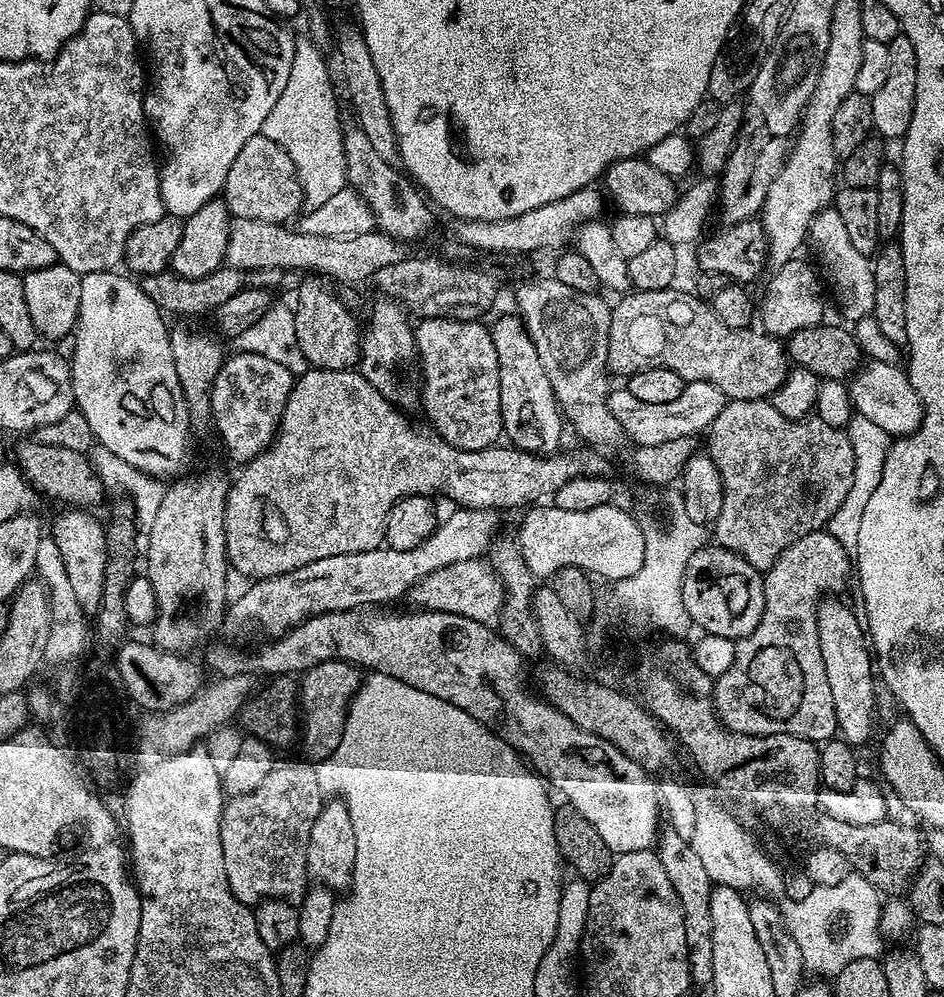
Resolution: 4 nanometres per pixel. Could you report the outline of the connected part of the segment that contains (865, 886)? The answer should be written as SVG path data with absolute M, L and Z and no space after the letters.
M849 872L835 886L814 886L806 898L787 899L783 903L781 916L798 942L805 971L816 976L832 976L855 959L879 959L883 955L884 939L878 928L882 898L861 875Z

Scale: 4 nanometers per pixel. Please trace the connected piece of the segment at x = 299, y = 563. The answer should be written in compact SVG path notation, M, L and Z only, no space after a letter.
M309 367L308 371L295 377L292 393L286 402L286 410L280 419L280 428L276 432L276 439L273 440L267 450L258 458L249 461L243 465L244 473L237 480L231 481L228 489L228 501L224 511L224 546L228 553L228 562L233 569L236 568L244 576L249 576L249 581L268 580L271 576L282 576L287 572L293 572L296 568L306 566L318 558L334 558L334 554L358 554L366 550L374 550L385 543L386 533L388 531L388 516L392 508L402 498L407 496L426 496L435 497L435 492L441 492L444 496L449 496L452 500L457 500L457 505L466 508L491 508L501 510L500 508L520 508L535 505L537 502L547 501L555 497L566 482L574 478L583 476L604 476L607 473L608 460L603 451L579 446L573 452L561 451L559 454L551 456L538 456L533 452L522 452L519 448L511 446L493 446L483 448L477 452L467 452L458 450L450 446L439 436L431 427L415 428L398 409L392 405L393 401L384 396L366 378L360 375L356 370L345 370L334 372L332 370L322 370L321 368Z

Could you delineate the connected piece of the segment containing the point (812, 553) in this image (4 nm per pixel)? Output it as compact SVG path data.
M821 530L819 532L811 532L810 534L802 534L802 538L798 538L790 546L786 546L786 550L782 550L782 554L778 559L766 569L763 573L764 609L762 610L762 618L758 622L758 626L754 626L754 630L750 634L746 634L741 640L735 641L736 649L734 650L733 664L725 673L715 677L710 689L712 707L715 708L716 717L720 719L721 724L725 728L729 728L729 730L738 734L750 734L751 736L790 734L791 736L806 738L813 742L831 740L837 735L838 729L836 727L834 698L830 695L830 682L826 682L826 662L822 662L822 646L818 646L816 606L822 598L827 597L829 594L840 594L840 591L844 588L844 583L848 580L848 568L850 572L849 549L844 548L842 542L838 542L838 538L834 538L826 530Z

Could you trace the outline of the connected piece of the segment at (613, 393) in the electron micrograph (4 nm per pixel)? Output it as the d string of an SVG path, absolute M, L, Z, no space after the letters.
M687 382L682 394L674 398L674 402L638 402L627 387L613 387L608 393L608 408L618 418L623 435L633 440L632 444L639 446L654 446L658 442L670 442L670 438L686 438L703 433L718 418L724 409L726 398L718 386L710 386L710 382Z

